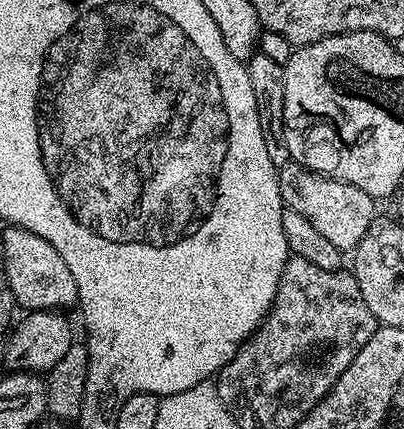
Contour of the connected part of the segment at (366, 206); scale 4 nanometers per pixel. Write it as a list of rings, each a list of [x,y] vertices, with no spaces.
[[[292,161],[278,170],[277,180],[281,202],[286,207],[295,209],[295,213],[303,213],[303,217],[307,217],[307,221],[311,221],[311,225],[315,225],[315,229],[319,229],[319,233],[323,233],[323,237],[327,237],[327,241],[331,241],[331,245],[343,253],[357,248],[374,221],[375,200],[363,193],[363,189],[355,189],[355,185],[329,179],[326,175],[317,175]]]

